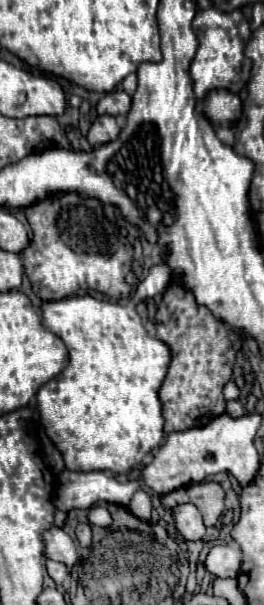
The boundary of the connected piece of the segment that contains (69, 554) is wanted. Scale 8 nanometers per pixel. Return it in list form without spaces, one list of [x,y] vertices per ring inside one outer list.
[[[57,527],[47,529],[45,535],[43,535],[43,543],[45,543],[43,553],[45,553],[47,559],[65,563],[67,567],[75,565],[75,561],[77,561],[77,549],[75,549],[73,539],[63,529],[57,529]]]

